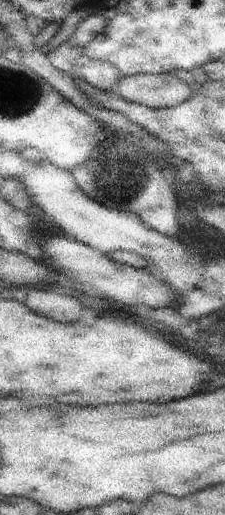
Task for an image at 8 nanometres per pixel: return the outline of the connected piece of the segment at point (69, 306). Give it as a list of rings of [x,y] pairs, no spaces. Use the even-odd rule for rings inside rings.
[[[31,289],[32,291],[28,291],[28,299],[25,300],[26,305],[34,313],[40,313],[54,321],[76,323],[76,321],[80,321],[80,317],[86,317],[89,310],[92,311],[91,308],[83,306],[80,300],[74,296],[51,290]]]

